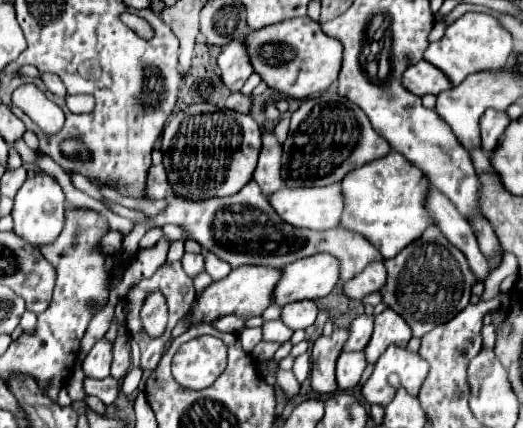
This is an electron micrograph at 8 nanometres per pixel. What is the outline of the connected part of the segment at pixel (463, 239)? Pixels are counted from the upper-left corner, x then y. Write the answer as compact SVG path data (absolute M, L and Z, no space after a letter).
M430 187L428 191L426 209L436 217L440 231L446 235L446 239L454 243L454 247L458 247L466 255L470 269L474 271L474 275L478 275L478 283L484 283L492 273L490 263L482 255L478 239L472 227L466 223L466 219L456 211L456 207L436 187Z

